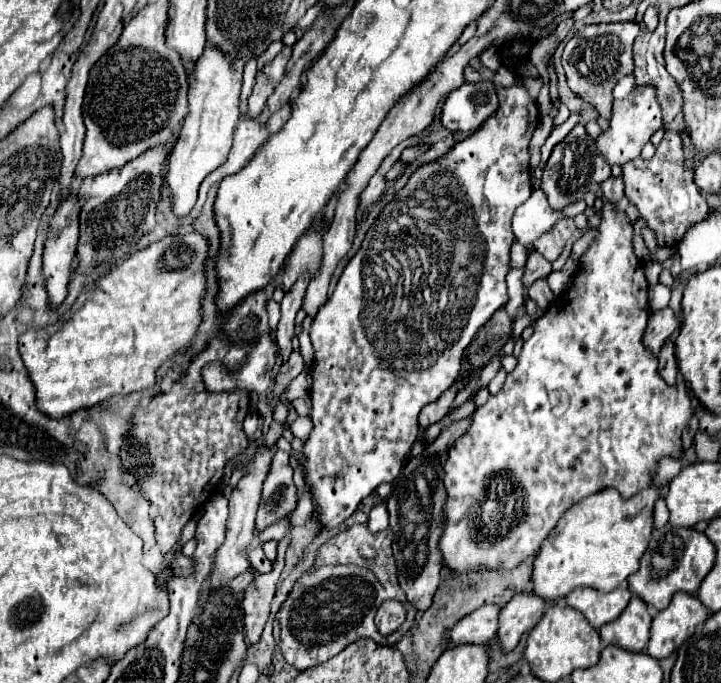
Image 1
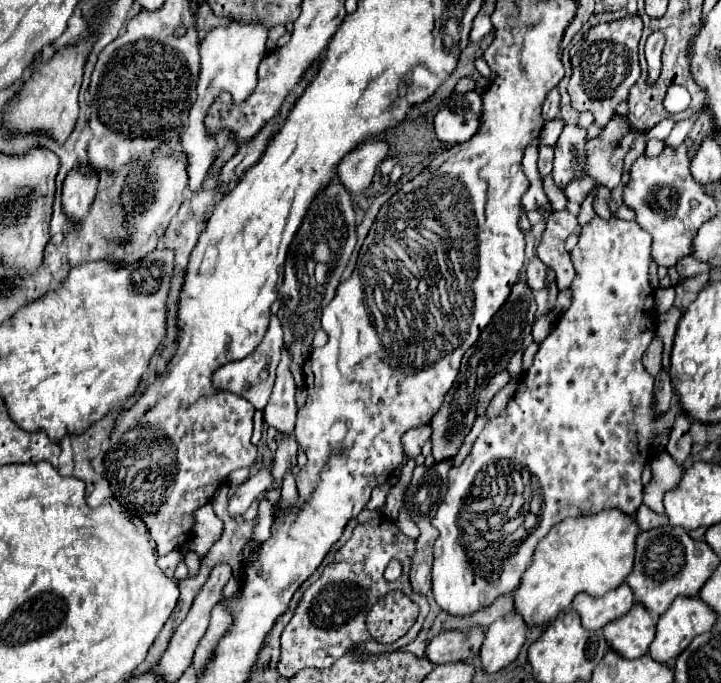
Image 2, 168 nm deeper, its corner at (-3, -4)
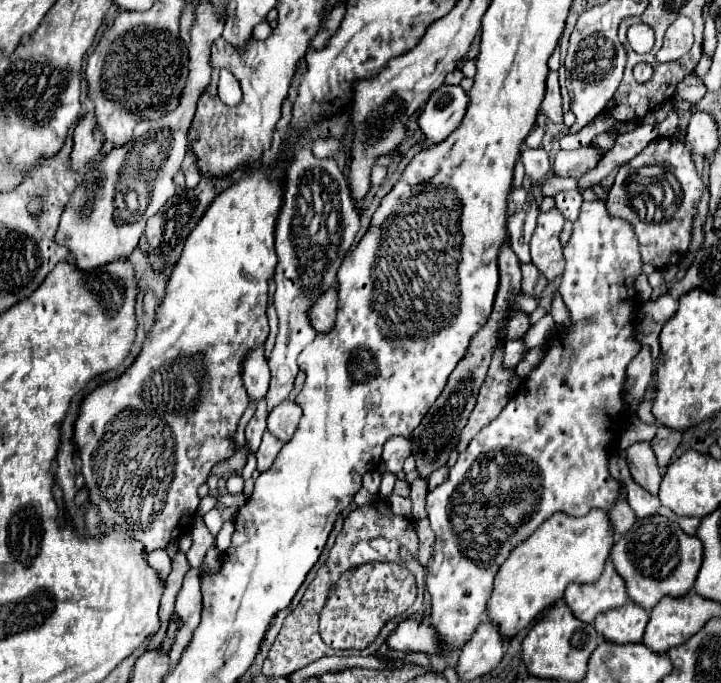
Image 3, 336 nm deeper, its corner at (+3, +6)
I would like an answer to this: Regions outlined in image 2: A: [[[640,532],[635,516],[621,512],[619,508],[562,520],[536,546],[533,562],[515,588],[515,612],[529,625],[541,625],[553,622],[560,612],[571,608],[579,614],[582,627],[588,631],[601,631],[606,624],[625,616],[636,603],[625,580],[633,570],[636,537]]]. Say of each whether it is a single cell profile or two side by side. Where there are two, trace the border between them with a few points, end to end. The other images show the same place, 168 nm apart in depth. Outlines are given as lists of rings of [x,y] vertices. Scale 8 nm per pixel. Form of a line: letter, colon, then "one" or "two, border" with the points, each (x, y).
A: two, border (624, 583), (620, 583), (614, 589), (601, 596), (580, 592), (571, 601), (570, 607)

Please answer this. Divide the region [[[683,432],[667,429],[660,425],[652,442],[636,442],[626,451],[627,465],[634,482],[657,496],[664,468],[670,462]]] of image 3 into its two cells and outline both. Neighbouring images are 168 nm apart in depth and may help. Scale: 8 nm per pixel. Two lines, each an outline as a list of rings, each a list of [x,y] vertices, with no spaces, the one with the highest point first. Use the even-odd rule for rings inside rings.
[[[660,425],[656,436],[654,436],[651,442],[651,448],[659,467],[667,467],[676,447],[678,447],[681,442],[682,434],[683,432],[667,429]]]
[[[638,441],[625,451],[627,465],[634,482],[650,492],[650,494],[657,496],[664,468],[659,467],[658,463],[656,463],[651,443]]]

